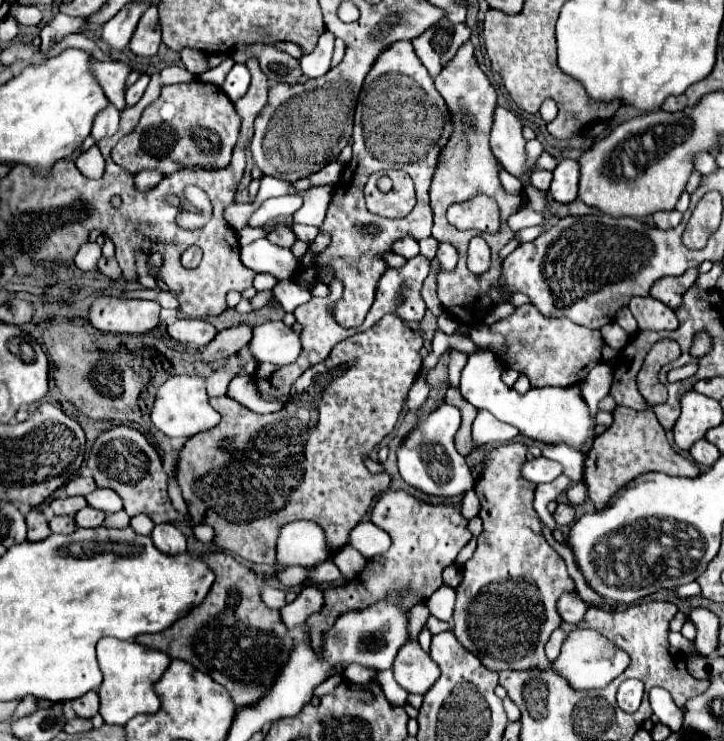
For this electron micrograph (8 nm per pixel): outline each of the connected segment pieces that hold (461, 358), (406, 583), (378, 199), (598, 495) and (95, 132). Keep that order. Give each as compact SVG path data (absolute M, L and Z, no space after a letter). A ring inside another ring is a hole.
M451 350L449 352L449 384L451 386L459 386L459 378L461 378L461 370L463 366L467 364L467 356L465 352L459 352L459 350Z
M387 490L379 496L373 512L371 512L371 522L377 524L379 528L391 528L391 550L385 554L373 558L367 562L365 568L358 578L351 580L347 586L337 586L337 588L327 588L325 594L325 606L321 612L312 614L306 621L307 631L310 635L311 645L317 655L322 653L323 633L331 624L335 624L337 616L349 610L359 610L359 608L369 608L371 604L377 604L379 600L389 600L393 594L399 594L405 604L411 606L401 606L403 610L413 608L415 604L427 600L441 584L441 574L447 566L455 564L455 558L459 550L471 540L471 532L467 528L467 518L461 514L461 502L443 502L443 504L429 504L423 500L417 500L405 490Z
M401 170L375 172L365 186L365 198L367 198L367 208L373 214L392 219L405 217L415 206L413 180L407 176L407 172ZM381 176L389 176L395 184L395 188L389 194L377 190L377 180Z
M627 406L615 408L615 420L613 424L595 438L593 450L585 456L585 486L589 490L589 498L593 500L595 508L605 508L607 500L623 488L629 480L635 480L639 474L645 472L663 472L669 476L685 476L685 478L697 478L701 474L701 468L677 454L665 436L663 426L657 422L653 410L633 410Z
M109 104L93 122L93 130L91 130L91 136L95 142L99 142L101 138L109 138L117 132L119 128L119 112L115 110L113 104Z

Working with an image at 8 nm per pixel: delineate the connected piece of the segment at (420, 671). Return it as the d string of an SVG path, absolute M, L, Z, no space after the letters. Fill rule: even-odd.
M407 642L393 664L395 680L411 694L425 694L439 678L439 666L427 652L421 650L419 642Z

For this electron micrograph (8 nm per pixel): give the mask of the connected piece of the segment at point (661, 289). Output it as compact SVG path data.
M689 268L685 274L677 276L677 278L675 276L673 278L671 276L661 278L661 280L657 280L653 284L651 296L661 300L663 304L667 304L669 308L677 310L681 306L681 302L683 302L683 294L687 292L687 288L691 288L695 284L697 276L699 276L699 270L697 268Z

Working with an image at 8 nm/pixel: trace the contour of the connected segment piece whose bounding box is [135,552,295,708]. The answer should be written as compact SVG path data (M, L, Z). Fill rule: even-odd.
M223 552L205 556L205 562L217 578L203 604L193 608L191 614L177 620L165 632L141 634L135 640L147 648L165 652L169 658L185 660L197 670L211 674L215 682L229 690L237 706L243 708L257 704L275 682L279 668L287 662L295 642L289 638L279 610L271 610L263 604L261 586L251 568Z

